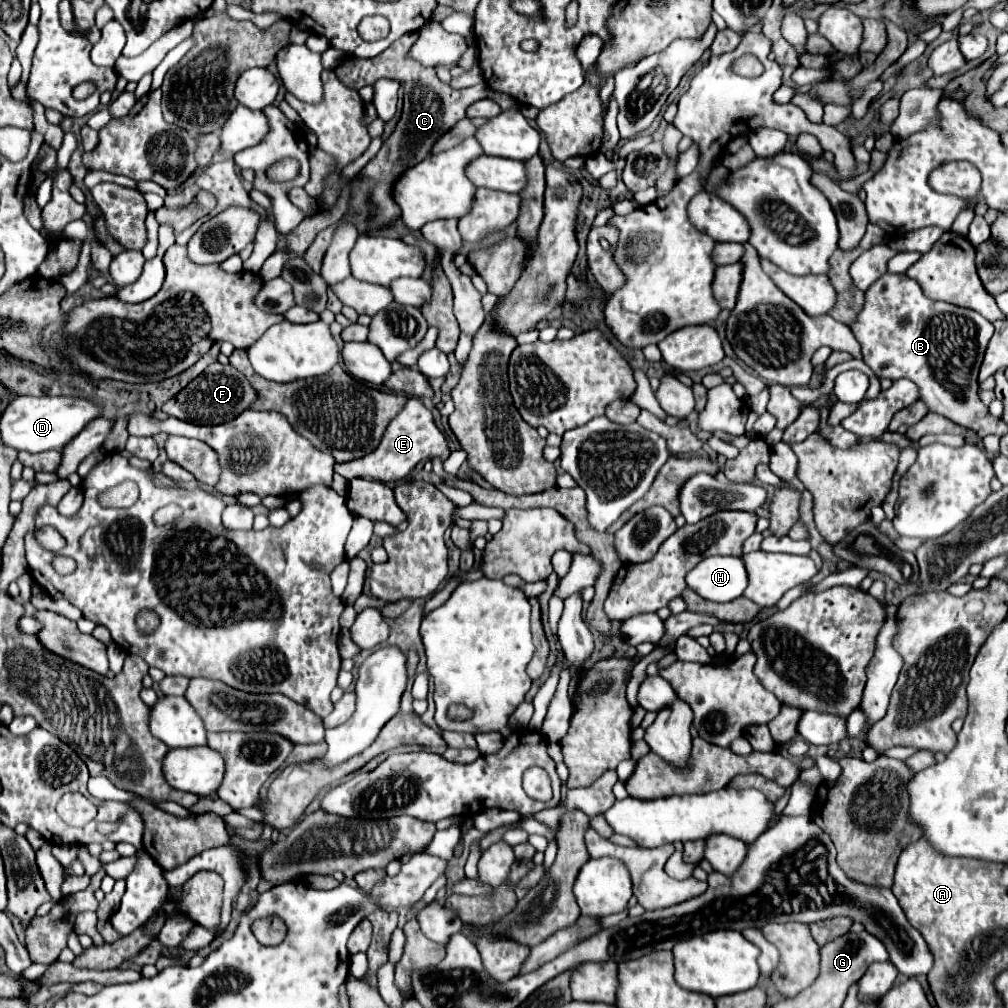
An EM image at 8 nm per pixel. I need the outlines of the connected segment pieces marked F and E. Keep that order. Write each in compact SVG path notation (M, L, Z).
M213 363L199 377L195 377L185 389L181 389L175 397L165 401L161 411L195 425L219 425L219 423L233 421L239 413L249 409L249 405L255 399L257 399L257 393L253 391L253 387L249 385L243 373L239 373L231 365Z
M409 397L403 411L387 425L387 431L383 433L383 439L371 455L365 455L363 459L353 459L351 463L335 463L335 473L343 475L345 479L365 477L365 479L377 479L377 481L401 481L405 479L413 467L419 461L429 461L441 457L443 461L449 457L449 447L445 435L435 427L433 415L429 409L423 407L423 403L415 397Z

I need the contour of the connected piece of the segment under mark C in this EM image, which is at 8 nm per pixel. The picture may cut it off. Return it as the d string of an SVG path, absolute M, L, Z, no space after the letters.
M407 33L401 39L397 39L389 49L379 53L373 59L355 59L351 55L345 55L343 61L335 67L335 75L339 81L347 87L361 89L365 85L373 85L373 79L381 79L383 71L387 79L395 79L403 87L403 103L405 111L395 127L395 131L389 135L389 139L381 145L381 151L367 163L367 167L361 171L361 179L355 179L353 183L353 199L351 199L351 209L343 217L343 221L351 221L357 225L359 233L373 231L383 225L391 225L399 217L399 207L393 201L391 189L397 177L421 163L429 153L433 143L447 133L457 121L465 117L465 109L487 97L487 85L475 85L469 89L453 89L449 83L443 83L437 75L435 69L423 67L421 63L415 63L415 59L407 59L407 49L413 47L415 39L419 39L419 33Z

